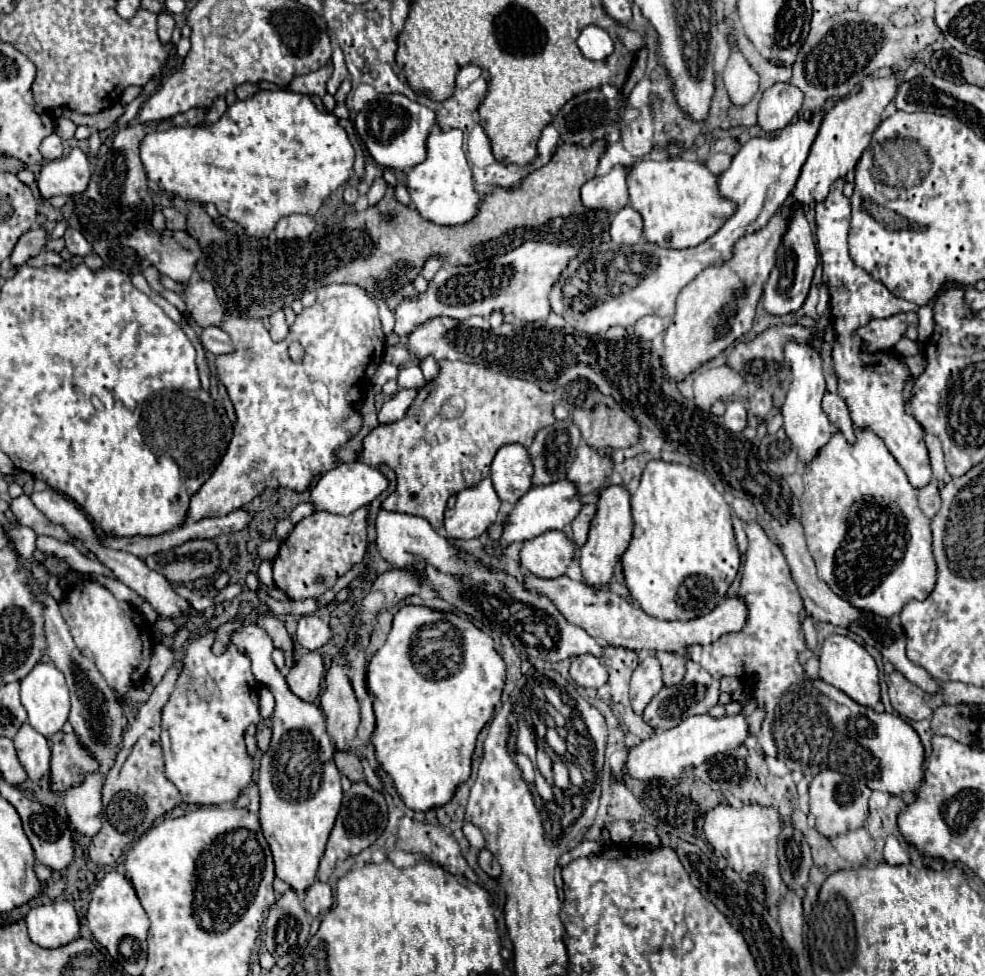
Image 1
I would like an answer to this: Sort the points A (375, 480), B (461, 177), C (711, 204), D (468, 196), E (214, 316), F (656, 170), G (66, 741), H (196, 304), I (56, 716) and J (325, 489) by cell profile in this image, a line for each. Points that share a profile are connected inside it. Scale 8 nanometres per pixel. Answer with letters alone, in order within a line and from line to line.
A J
B D
C F
E H
G
I

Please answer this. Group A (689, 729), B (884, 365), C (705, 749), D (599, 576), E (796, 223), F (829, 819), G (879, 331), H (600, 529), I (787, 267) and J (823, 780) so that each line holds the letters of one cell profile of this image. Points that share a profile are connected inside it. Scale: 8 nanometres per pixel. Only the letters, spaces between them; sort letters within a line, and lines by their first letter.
A C
B
D H
E I
F J
G

